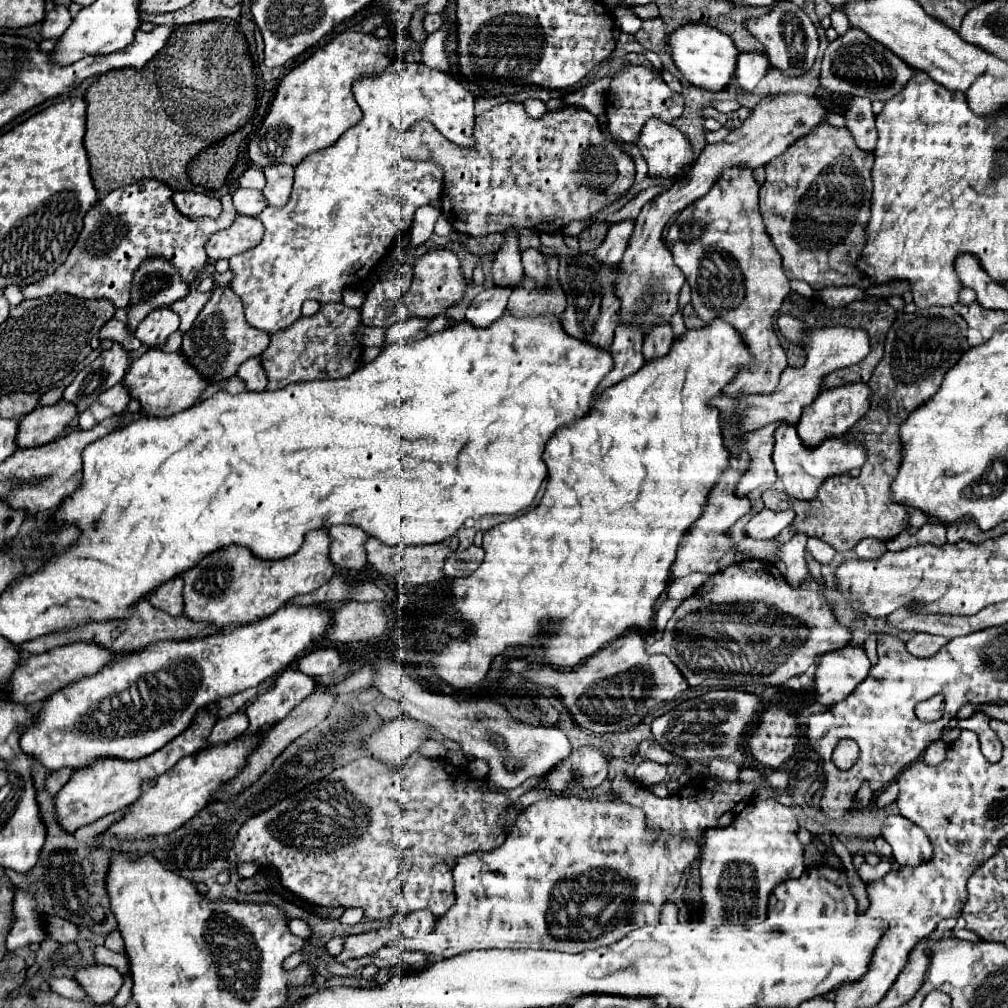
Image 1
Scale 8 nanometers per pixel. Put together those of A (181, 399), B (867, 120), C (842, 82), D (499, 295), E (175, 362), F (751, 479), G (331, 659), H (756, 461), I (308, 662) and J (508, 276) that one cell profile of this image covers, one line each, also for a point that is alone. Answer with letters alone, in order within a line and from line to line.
A E
B
C
D
F H
G I
J

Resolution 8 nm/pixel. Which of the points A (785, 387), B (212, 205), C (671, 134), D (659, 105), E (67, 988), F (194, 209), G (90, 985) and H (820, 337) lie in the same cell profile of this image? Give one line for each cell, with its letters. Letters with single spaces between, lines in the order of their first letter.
A H
B F
C
D
E
G

